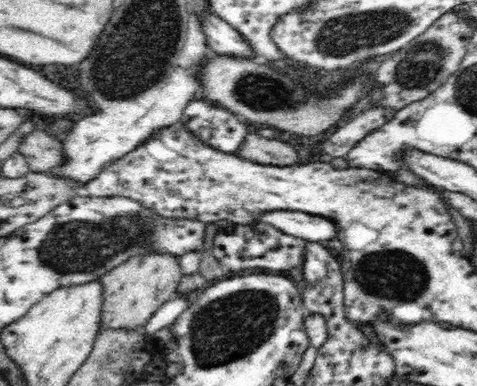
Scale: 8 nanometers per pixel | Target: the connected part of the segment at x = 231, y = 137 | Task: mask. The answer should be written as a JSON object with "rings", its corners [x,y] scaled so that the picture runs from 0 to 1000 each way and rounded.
{"rings":[[[419,251],[388,277],[379,316],[423,368],[476,399],[499,391],[520,350],[520,329],[495,298]]]}

